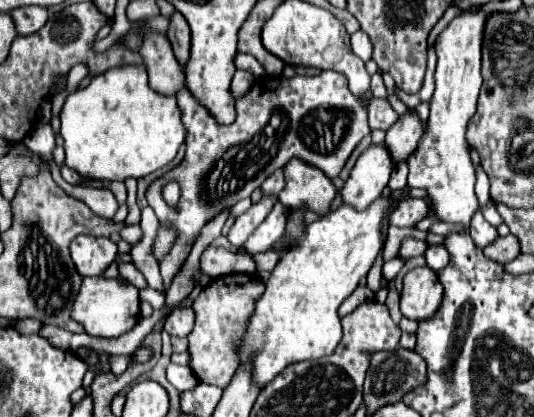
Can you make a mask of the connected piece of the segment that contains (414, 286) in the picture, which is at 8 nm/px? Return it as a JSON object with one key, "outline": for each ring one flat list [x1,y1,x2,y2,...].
{"outline":[[424,266,414,268,404,276,400,310,406,318,426,320,426,316,434,316,440,300,442,300,442,284,434,270]]}

